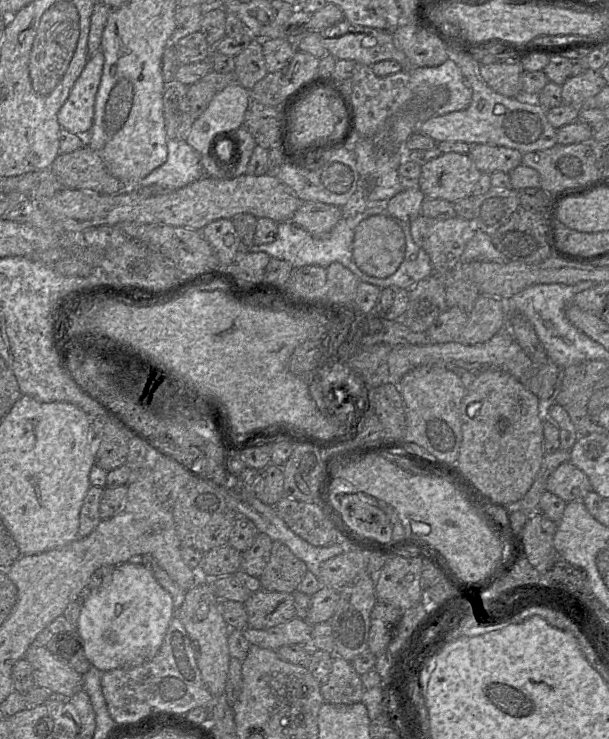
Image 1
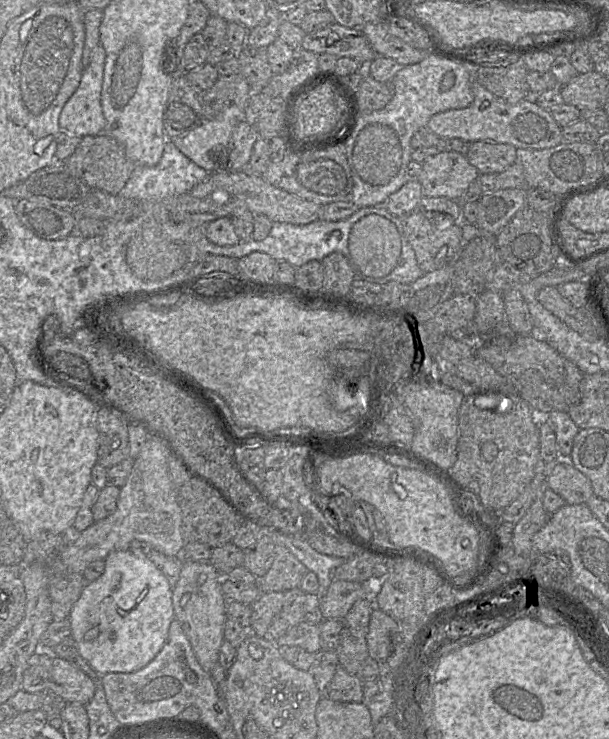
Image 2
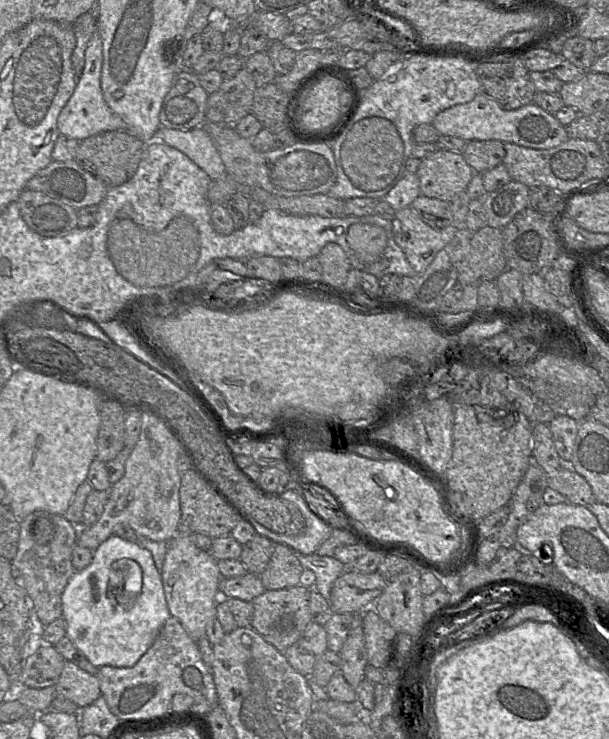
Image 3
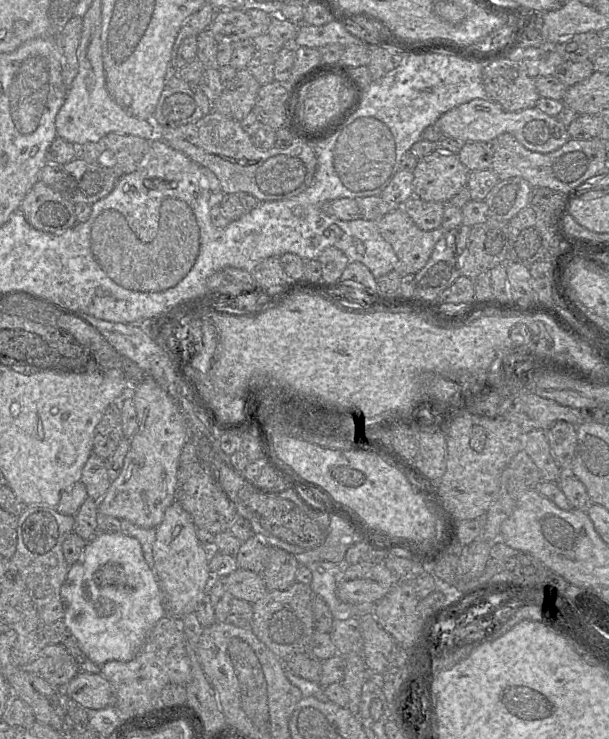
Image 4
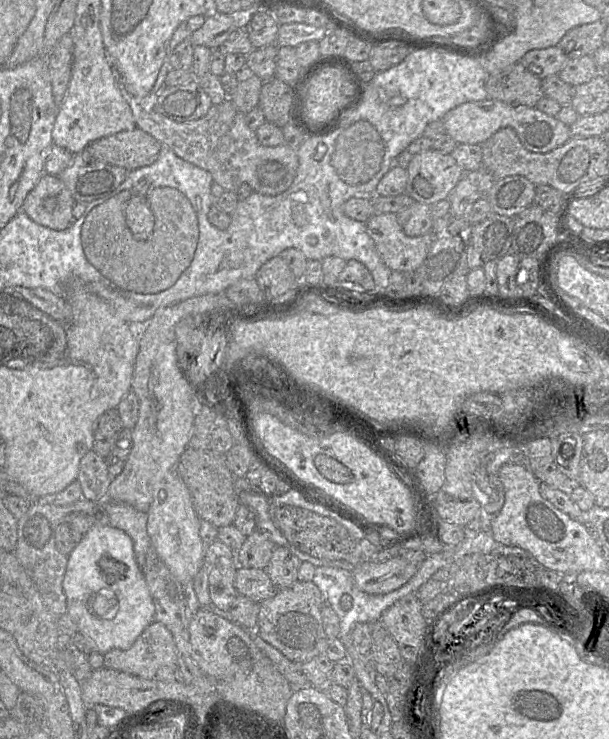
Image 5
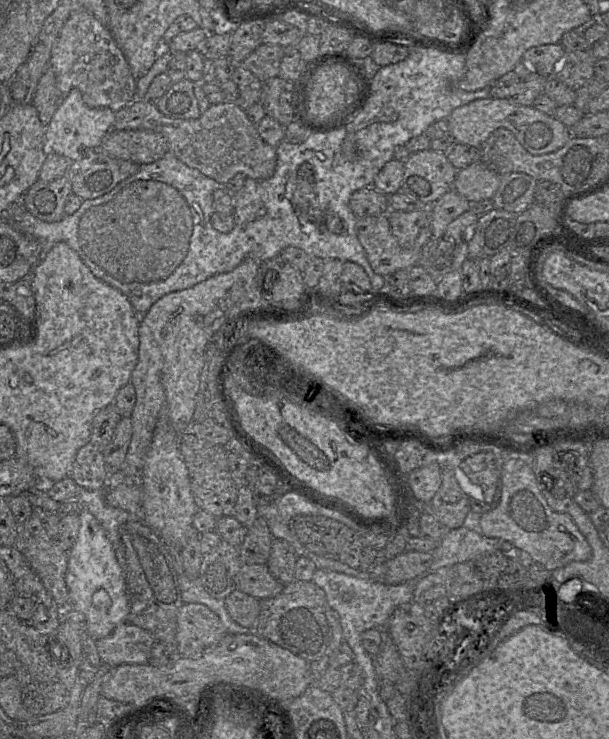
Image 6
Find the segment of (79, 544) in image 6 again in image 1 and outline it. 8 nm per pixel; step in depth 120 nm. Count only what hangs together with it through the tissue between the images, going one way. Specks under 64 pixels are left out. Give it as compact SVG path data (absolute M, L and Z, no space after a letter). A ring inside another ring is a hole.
M126 562L114 567L107 585L85 592L76 630L84 643L89 663L102 672L117 668L132 668L150 661L161 648L166 631L175 617L171 595L157 582L151 570L141 564Z

